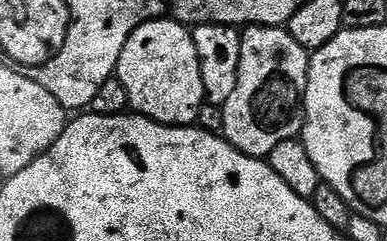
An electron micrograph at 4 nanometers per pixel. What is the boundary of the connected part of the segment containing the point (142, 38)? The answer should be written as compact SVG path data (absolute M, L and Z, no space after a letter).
M177 20L140 24L127 38L123 54L119 54L115 78L127 90L130 109L160 124L196 125L199 110L207 103L203 74L199 74L199 50L195 50L192 31Z

